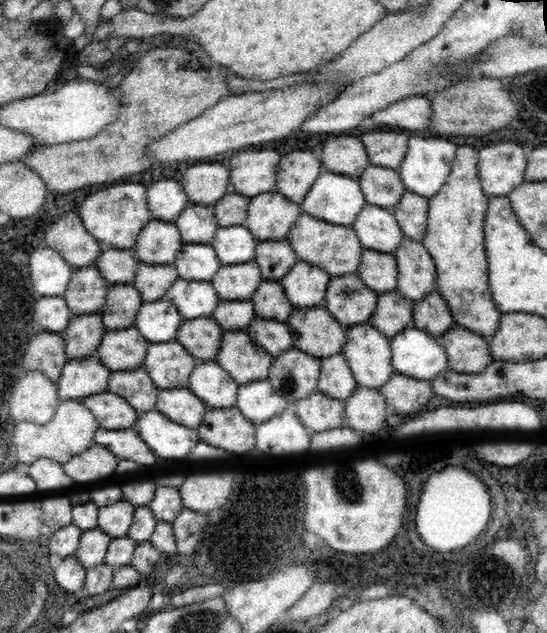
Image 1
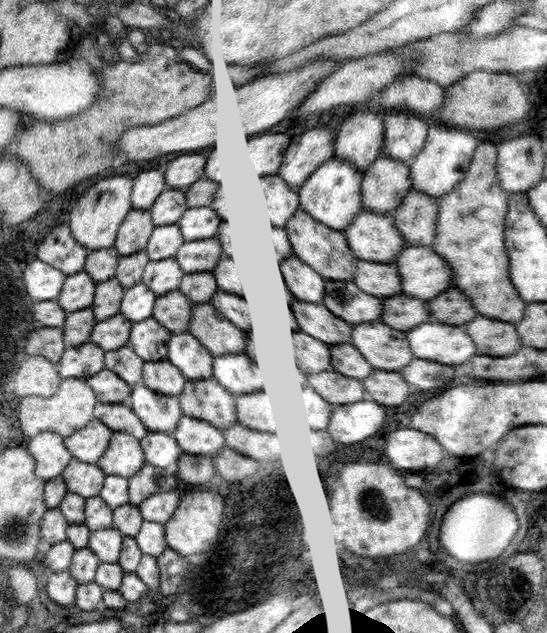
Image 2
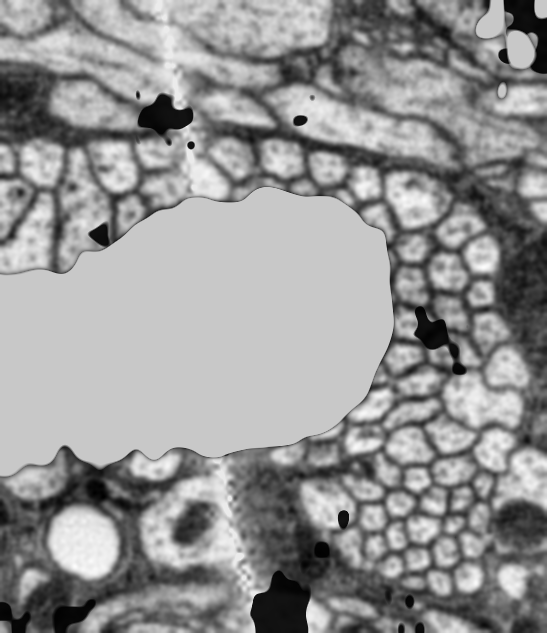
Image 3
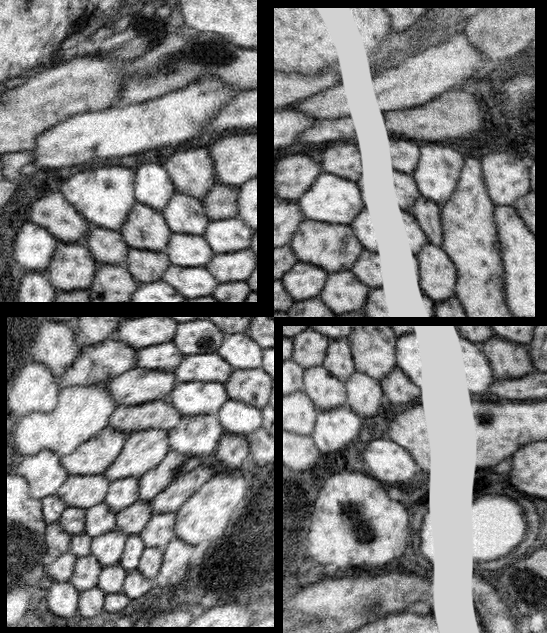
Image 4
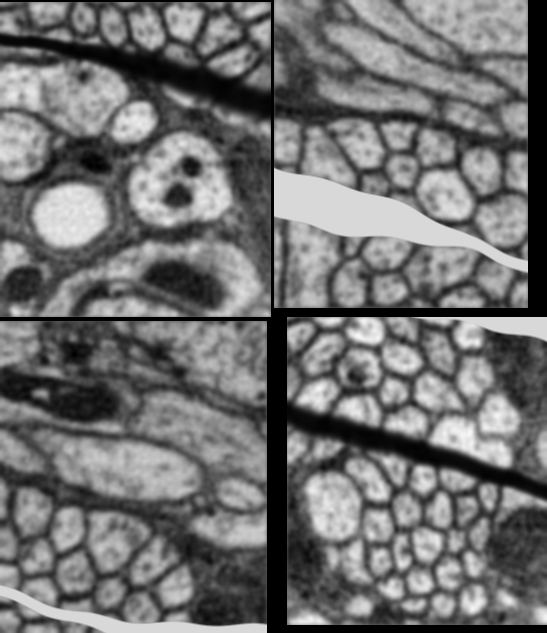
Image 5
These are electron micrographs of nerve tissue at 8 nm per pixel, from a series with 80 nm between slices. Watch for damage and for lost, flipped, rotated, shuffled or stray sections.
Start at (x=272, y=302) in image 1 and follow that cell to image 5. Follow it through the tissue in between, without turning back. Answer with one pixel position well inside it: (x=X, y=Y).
(x=221, y=33)

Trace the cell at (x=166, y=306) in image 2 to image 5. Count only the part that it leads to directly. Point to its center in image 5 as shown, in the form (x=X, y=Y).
(x=322, y=355)

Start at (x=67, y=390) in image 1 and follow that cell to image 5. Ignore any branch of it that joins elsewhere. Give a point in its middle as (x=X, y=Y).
(x=429, y=390)

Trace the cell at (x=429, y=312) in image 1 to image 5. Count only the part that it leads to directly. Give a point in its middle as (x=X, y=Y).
(x=85, y=19)

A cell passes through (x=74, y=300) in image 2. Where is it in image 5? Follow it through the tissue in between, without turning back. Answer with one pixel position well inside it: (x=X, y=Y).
(x=140, y=611)

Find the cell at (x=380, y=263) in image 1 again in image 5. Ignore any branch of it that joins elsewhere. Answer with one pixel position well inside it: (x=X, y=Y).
(x=389, y=290)

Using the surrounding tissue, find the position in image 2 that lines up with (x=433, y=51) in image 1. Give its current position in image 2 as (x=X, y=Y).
(x=455, y=38)

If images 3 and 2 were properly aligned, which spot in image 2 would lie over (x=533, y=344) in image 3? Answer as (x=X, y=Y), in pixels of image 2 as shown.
(x=11, y=356)

